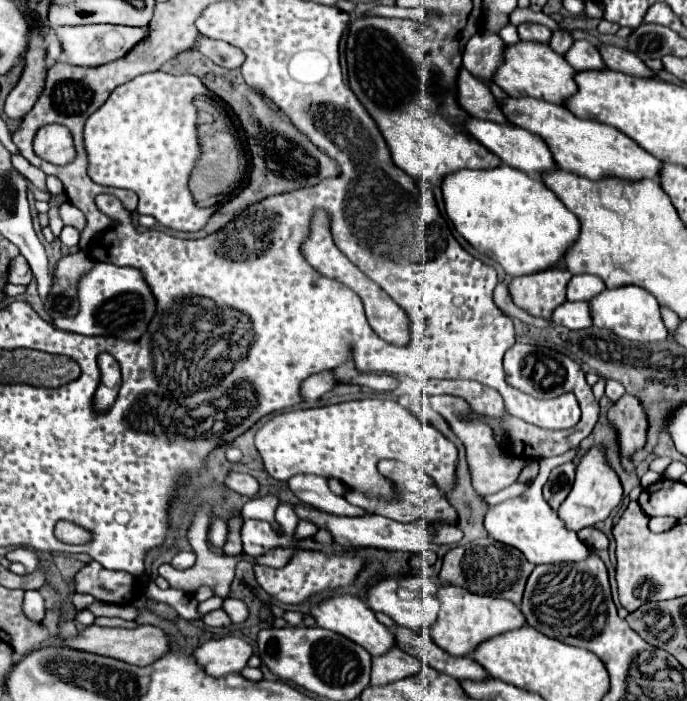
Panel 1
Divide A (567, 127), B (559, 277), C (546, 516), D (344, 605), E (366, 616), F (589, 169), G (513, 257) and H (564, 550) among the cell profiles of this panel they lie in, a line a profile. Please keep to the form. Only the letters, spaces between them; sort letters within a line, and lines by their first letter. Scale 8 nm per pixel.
A F
B
C H
D E
G

